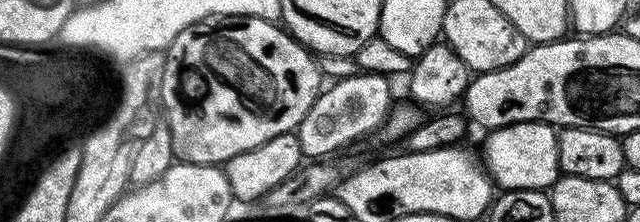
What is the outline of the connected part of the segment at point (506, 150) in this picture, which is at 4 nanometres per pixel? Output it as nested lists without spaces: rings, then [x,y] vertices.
[[[533,120],[493,129],[486,140],[484,168],[499,189],[541,192],[553,188],[560,175],[558,166],[558,132],[545,122]]]

